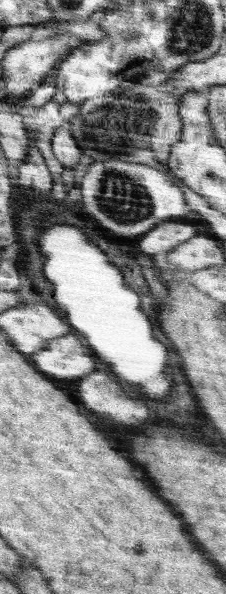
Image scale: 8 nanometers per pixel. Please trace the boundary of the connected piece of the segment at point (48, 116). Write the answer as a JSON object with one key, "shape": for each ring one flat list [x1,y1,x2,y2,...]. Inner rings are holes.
{"shape":[[50,102,34,110,19,106,25,118,26,128,30,130,30,136,32,136,31,142,36,142,36,146,44,154,54,178,66,170,64,164,56,157,53,148,56,131,68,123,60,112,60,107,58,102]]}

